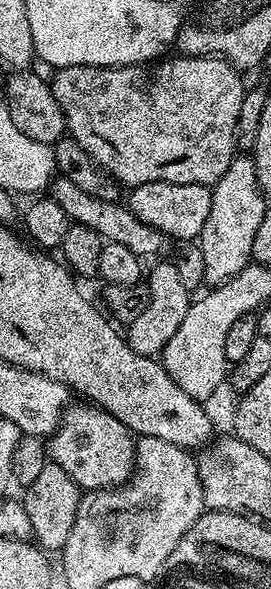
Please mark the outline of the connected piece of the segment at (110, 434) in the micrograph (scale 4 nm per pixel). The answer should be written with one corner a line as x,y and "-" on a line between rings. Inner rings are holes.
92,403
70,404
61,414
61,423
47,441
47,457
67,475
82,491
112,489
125,484
135,468
135,437
115,415
97,408

